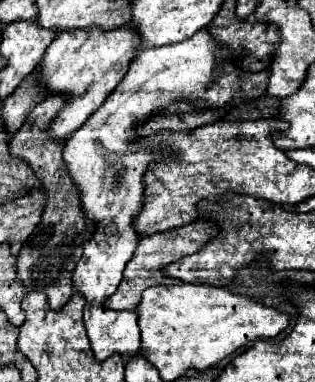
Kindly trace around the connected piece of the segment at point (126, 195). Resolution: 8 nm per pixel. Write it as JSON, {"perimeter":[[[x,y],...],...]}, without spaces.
{"perimeter":[[[200,30],[192,38],[180,44],[150,48],[150,50],[140,52],[138,58],[132,60],[120,84],[112,90],[112,94],[108,94],[104,104],[66,140],[64,152],[62,152],[64,168],[68,170],[70,180],[74,180],[74,188],[80,194],[80,208],[84,212],[84,218],[92,220],[96,226],[92,238],[88,240],[88,244],[84,244],[84,254],[76,264],[72,282],[74,282],[74,290],[86,298],[84,324],[86,324],[86,332],[90,338],[94,358],[98,362],[104,362],[106,358],[114,354],[120,354],[124,358],[134,358],[140,352],[140,328],[138,328],[136,312],[114,312],[102,306],[106,298],[116,292],[122,280],[124,266],[132,258],[136,244],[138,244],[138,236],[132,228],[132,220],[142,208],[142,192],[144,192],[142,174],[152,162],[152,152],[148,152],[148,148],[132,146],[132,140],[138,138],[138,134],[134,132],[134,126],[140,124],[140,120],[146,120],[148,116],[152,116],[152,112],[164,110],[164,106],[168,106],[174,100],[190,100],[194,104],[200,104],[200,108],[222,108],[226,104],[238,106],[244,98],[252,100],[252,98],[262,96],[266,88],[266,78],[268,78],[266,72],[256,72],[256,74],[240,72],[232,64],[230,54],[224,48],[218,48],[206,30]]]}

